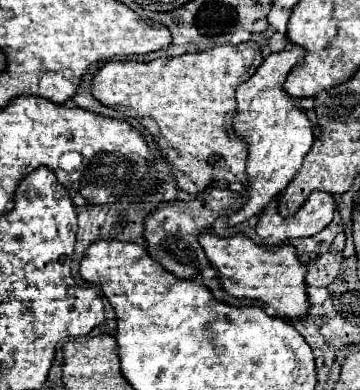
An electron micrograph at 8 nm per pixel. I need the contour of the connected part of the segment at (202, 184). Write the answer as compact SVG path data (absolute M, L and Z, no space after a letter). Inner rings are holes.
M247 41L245 45L221 45L213 49L205 49L201 53L185 53L181 57L171 59L155 59L149 63L139 61L115 61L105 63L97 75L93 77L93 95L103 105L113 107L125 115L139 119L145 129L159 139L161 151L167 155L167 161L173 165L173 173L177 177L179 189L199 195L205 187L213 183L247 183L245 163L249 157L247 143L233 129L233 117L237 115L235 89L245 83L257 67L263 63L259 45L251 45L255 41Z

